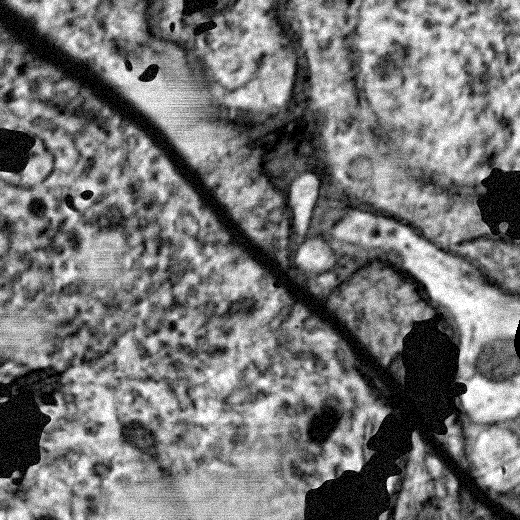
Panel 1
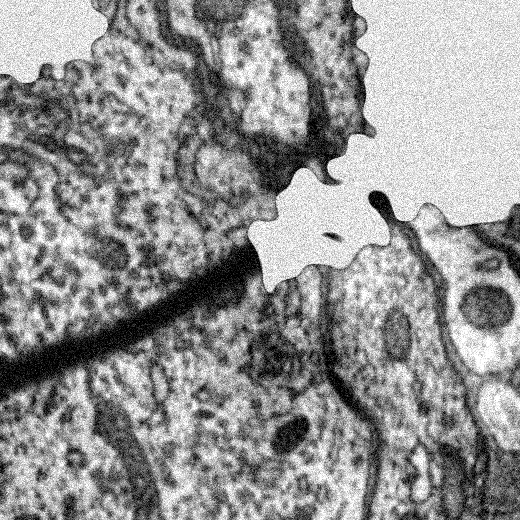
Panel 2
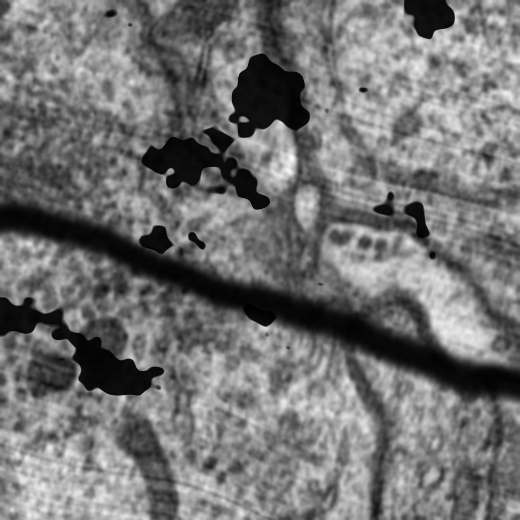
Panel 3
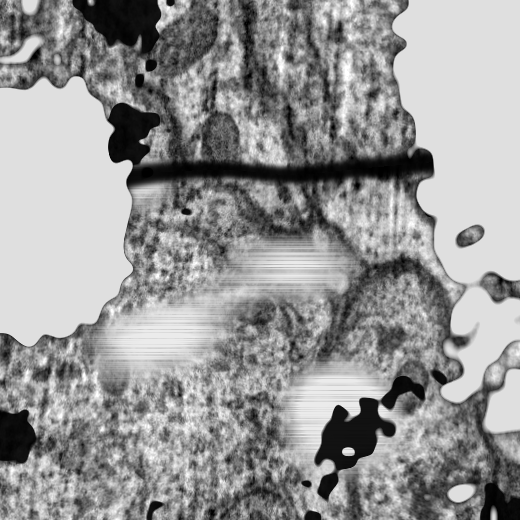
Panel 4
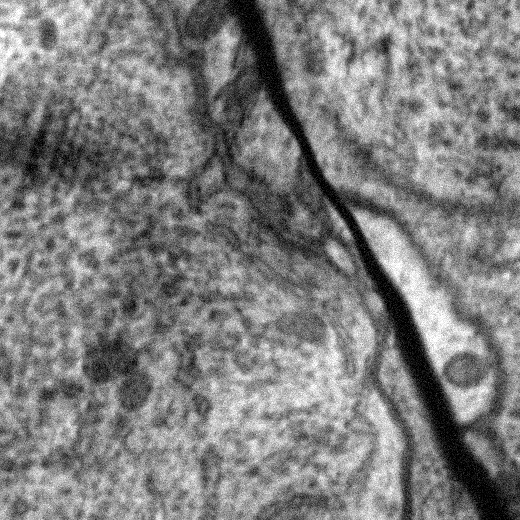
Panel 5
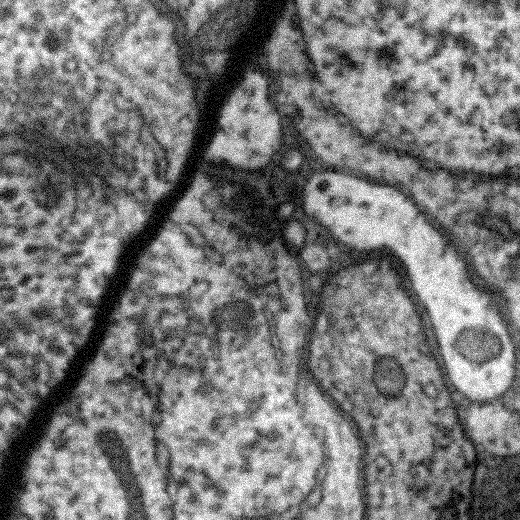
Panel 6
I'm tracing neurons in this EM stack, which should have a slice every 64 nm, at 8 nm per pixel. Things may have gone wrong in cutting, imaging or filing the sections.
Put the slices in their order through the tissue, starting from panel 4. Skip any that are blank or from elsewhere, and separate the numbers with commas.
4, 5, 6, 3, 2, 1

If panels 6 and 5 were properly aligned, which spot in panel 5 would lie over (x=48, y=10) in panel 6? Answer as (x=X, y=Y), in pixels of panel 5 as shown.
(x=46, y=9)

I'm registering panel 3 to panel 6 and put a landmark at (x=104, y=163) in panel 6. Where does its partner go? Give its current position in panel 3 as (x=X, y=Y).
(x=60, y=187)

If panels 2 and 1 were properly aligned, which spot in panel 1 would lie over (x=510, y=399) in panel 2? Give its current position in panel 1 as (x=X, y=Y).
(x=504, y=445)

